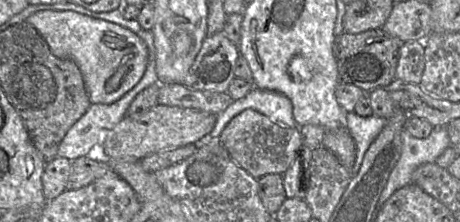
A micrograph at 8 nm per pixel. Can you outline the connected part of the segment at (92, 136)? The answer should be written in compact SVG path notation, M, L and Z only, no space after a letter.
M155 57L148 58L145 72L140 81L120 99L111 104L91 104L84 115L67 131L59 144L57 156L73 161L79 157L86 156L89 153L99 154L99 144L103 135L125 117L131 102L141 91L158 82L155 61Z

